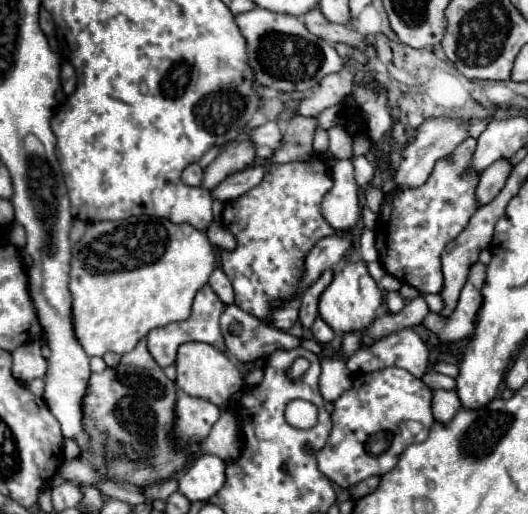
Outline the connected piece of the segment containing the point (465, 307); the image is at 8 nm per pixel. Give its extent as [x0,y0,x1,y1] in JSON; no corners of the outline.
[425,263,485,343]

